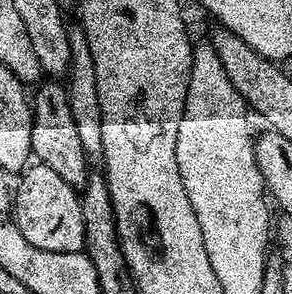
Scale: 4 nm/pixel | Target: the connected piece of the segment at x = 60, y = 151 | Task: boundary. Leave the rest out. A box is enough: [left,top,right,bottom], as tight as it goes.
[31,82,91,189]

